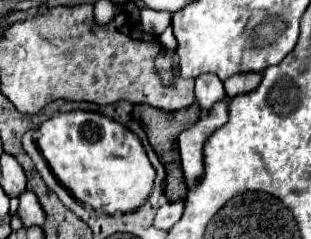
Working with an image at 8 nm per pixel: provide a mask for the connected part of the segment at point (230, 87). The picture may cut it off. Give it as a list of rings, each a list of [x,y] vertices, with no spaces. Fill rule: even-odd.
[[[243,72],[239,76],[231,76],[231,78],[227,78],[223,82],[225,84],[225,92],[227,92],[229,98],[245,94],[245,92],[251,92],[251,90],[255,90],[259,86],[261,78],[263,78],[261,72],[247,72],[247,74]]]

